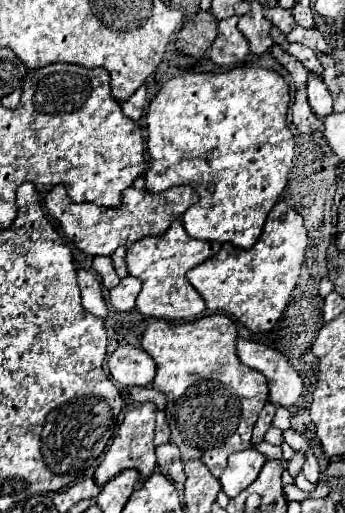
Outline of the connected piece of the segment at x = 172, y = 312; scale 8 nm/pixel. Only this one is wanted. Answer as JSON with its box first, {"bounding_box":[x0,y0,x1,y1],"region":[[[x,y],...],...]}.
{"bounding_box":[126,221,222,321],"region":[[[174,221],[164,235],[144,237],[136,245],[128,247],[128,253],[126,253],[128,273],[142,281],[142,291],[136,299],[136,309],[142,315],[150,315],[156,319],[168,319],[168,321],[192,321],[200,317],[206,305],[204,305],[204,299],[188,283],[186,271],[206,261],[208,257],[216,255],[220,247],[222,247],[220,243],[188,237],[180,221]]]}

